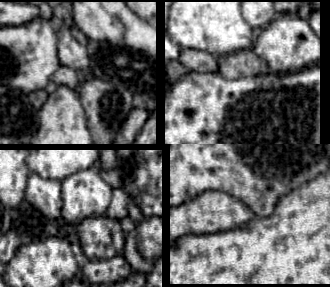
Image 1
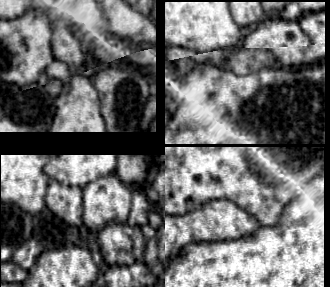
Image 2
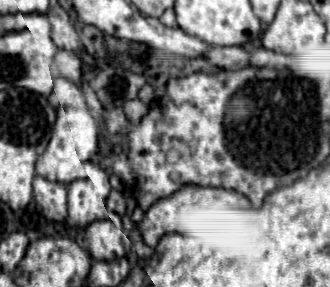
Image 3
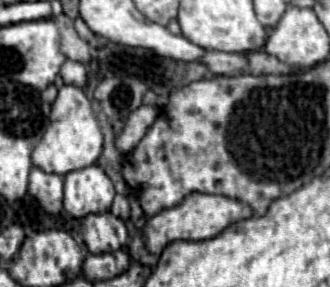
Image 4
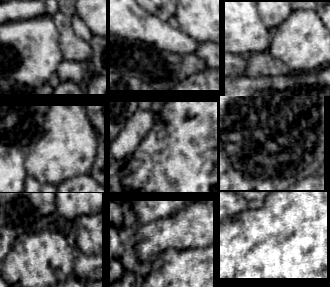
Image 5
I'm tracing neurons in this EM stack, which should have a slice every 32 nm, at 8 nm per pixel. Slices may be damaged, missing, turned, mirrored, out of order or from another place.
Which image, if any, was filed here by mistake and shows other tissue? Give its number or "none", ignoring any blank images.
none

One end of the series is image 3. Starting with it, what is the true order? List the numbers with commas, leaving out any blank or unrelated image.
3, 4, 5, 1, 2

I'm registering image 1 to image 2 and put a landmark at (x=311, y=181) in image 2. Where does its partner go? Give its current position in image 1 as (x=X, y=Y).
(x=316, y=178)

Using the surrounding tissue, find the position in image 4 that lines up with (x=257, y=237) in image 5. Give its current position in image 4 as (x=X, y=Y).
(x=261, y=246)

